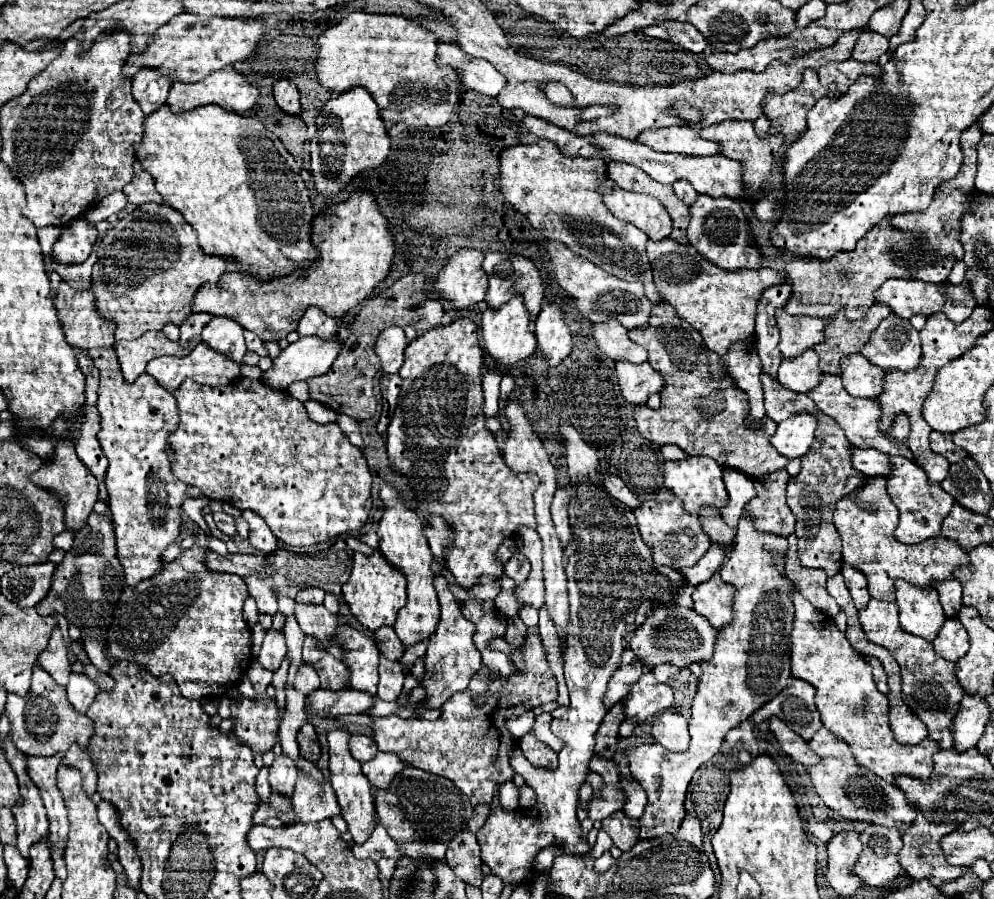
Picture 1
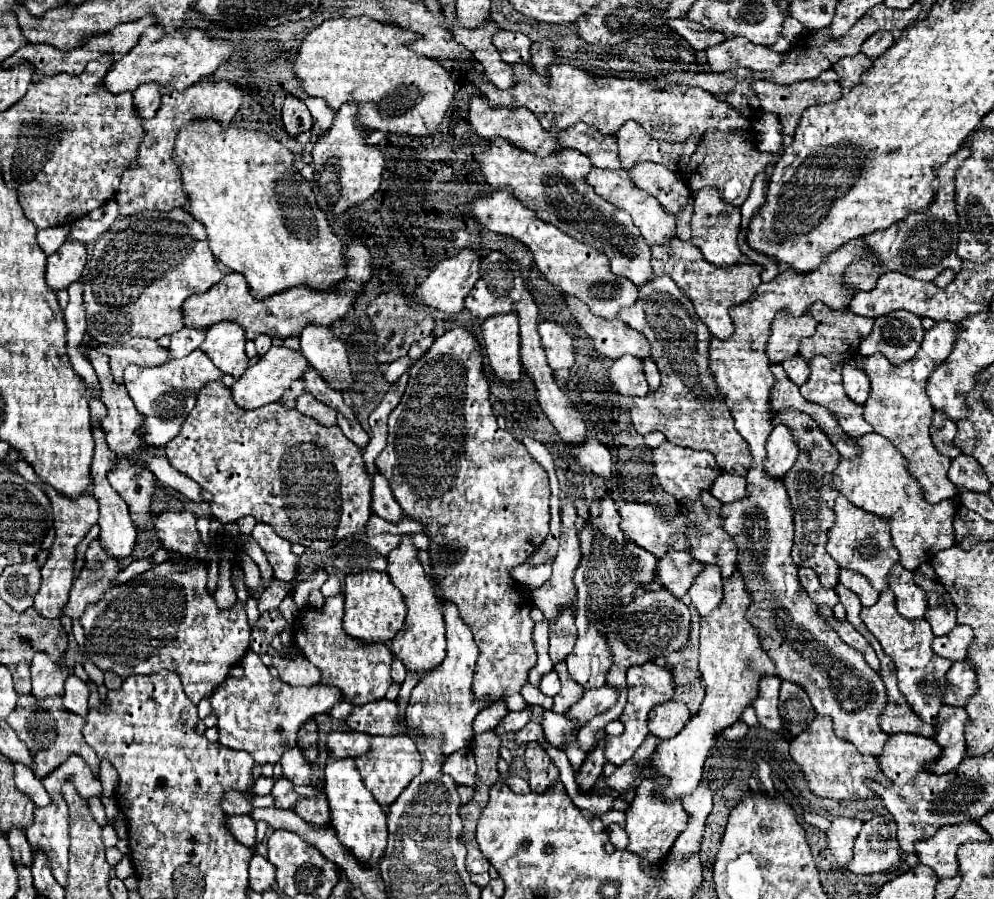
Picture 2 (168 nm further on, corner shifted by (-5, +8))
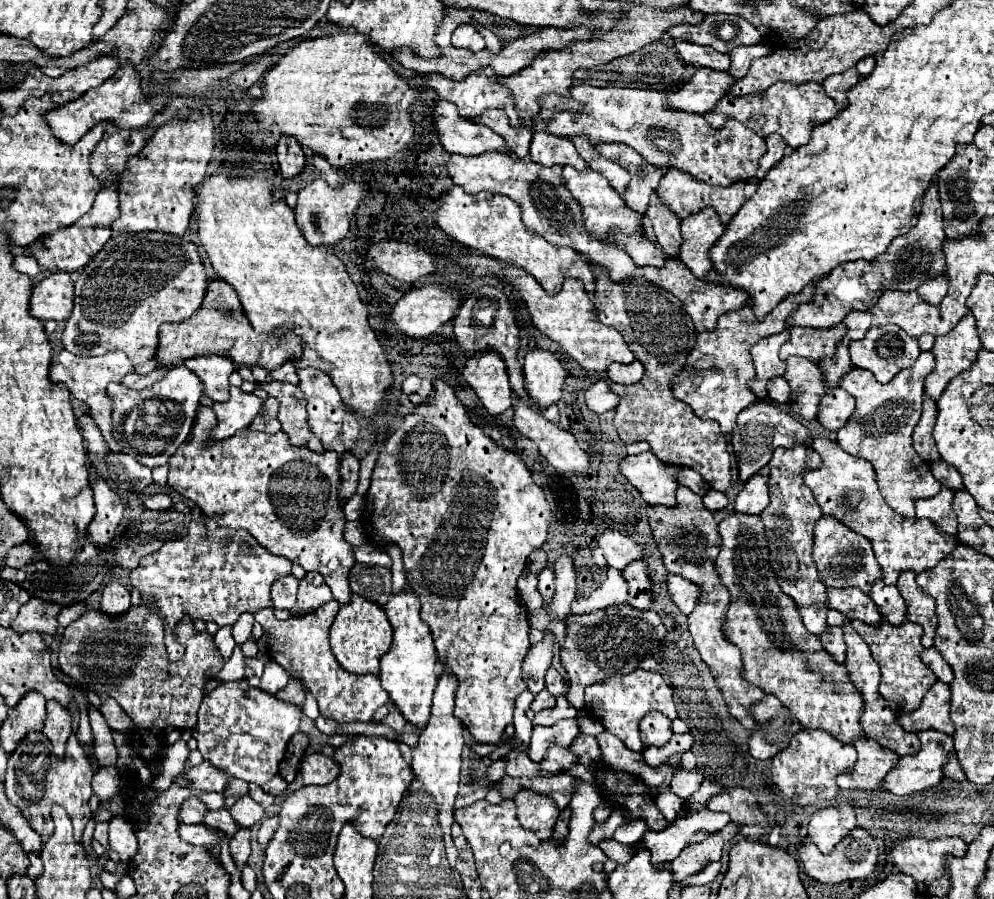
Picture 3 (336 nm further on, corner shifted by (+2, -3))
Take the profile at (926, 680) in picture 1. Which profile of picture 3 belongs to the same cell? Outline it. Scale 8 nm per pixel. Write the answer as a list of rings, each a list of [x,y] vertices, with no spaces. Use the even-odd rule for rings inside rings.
[[[854,620],[852,628],[864,638],[864,642],[870,646],[872,658],[880,664],[880,672],[882,672],[880,694],[888,702],[890,710],[894,710],[898,716],[914,712],[920,706],[924,694],[936,682],[936,676],[920,660],[922,626],[916,622],[904,622],[900,626],[890,626],[886,624],[886,620],[882,620],[882,626],[874,628],[874,626],[862,624],[860,620]]]

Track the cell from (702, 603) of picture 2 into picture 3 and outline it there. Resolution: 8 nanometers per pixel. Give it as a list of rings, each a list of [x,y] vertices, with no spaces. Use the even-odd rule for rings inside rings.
[[[674,574],[666,576],[666,584],[668,584],[668,594],[670,594],[672,602],[684,614],[690,614],[698,602],[698,586],[690,584],[690,580],[674,576]]]

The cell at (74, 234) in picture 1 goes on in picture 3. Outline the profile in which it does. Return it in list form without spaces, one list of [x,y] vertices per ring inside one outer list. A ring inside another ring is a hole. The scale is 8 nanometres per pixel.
[[[50,274],[34,290],[30,298],[30,316],[42,322],[68,320],[74,308],[74,284],[70,274]]]

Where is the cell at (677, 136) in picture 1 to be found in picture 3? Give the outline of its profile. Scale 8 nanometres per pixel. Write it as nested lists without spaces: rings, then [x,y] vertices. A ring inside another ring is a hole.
[[[596,144],[594,148],[600,146],[600,154],[606,156],[608,160],[620,164],[626,168],[632,176],[630,188],[626,190],[626,206],[644,214],[648,208],[648,196],[658,190],[658,184],[666,172],[666,168],[654,168],[648,160],[644,160],[638,152],[634,152],[626,144]]]

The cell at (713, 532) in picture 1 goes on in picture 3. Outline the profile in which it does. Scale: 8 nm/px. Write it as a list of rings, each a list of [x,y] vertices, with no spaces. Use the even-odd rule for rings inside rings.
[[[680,486],[676,490],[676,506],[666,508],[666,506],[648,506],[646,512],[648,524],[652,528],[652,536],[658,544],[660,558],[664,562],[664,568],[670,574],[678,574],[692,584],[698,584],[700,588],[700,598],[694,608],[694,612],[688,616],[688,630],[694,640],[694,646],[698,648],[702,660],[710,668],[718,690],[722,692],[722,698],[728,706],[730,716],[734,716],[744,728],[754,728],[754,720],[750,716],[750,704],[756,700],[762,700],[766,696],[760,688],[754,688],[742,680],[742,660],[738,648],[730,644],[722,636],[722,616],[726,612],[726,604],[730,602],[730,594],[726,588],[722,588],[722,582],[718,580],[718,574],[714,574],[714,560],[720,552],[720,534],[716,520],[710,510],[704,508],[702,496],[694,494],[690,488]]]

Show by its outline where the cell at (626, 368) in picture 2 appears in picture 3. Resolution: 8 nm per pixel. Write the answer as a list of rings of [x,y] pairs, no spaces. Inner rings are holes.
[[[604,380],[592,384],[592,386],[586,390],[584,398],[586,398],[588,408],[590,408],[592,412],[596,412],[596,414],[604,414],[604,412],[614,410],[614,408],[618,406],[618,396],[610,390],[608,382],[604,382]]]

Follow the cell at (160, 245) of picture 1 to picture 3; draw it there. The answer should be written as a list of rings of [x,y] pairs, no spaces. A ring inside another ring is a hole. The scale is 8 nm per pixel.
[[[162,232],[112,236],[76,278],[74,312],[62,332],[62,344],[82,358],[122,350],[138,368],[156,352],[158,326],[190,318],[202,304],[206,284],[204,264],[192,242]]]

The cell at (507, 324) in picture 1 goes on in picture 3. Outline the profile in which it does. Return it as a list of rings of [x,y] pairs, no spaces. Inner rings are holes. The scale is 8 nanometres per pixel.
[[[484,352],[482,356],[468,358],[462,376],[472,386],[482,408],[490,416],[498,416],[510,408],[514,392],[500,356],[494,356],[494,352]]]

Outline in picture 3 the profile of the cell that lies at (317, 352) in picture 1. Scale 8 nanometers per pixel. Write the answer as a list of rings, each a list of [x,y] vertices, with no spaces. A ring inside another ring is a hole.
[[[232,386],[228,402],[212,404],[212,410],[216,414],[216,426],[208,432],[208,438],[212,442],[220,442],[234,436],[238,430],[246,430],[250,426],[250,420],[254,420],[260,408],[262,408],[260,398]]]

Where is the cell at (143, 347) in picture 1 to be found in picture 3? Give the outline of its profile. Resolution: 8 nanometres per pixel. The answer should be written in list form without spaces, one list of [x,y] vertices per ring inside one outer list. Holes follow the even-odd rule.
[[[60,350],[60,352],[56,352],[56,356],[52,356],[48,378],[54,384],[60,384],[60,382],[66,384],[70,394],[74,398],[86,402],[92,408],[92,412],[110,412],[110,400],[106,400],[106,386],[110,382],[120,382],[120,378],[124,378],[130,372],[134,372],[134,366],[130,364],[130,360],[124,352],[110,352],[110,354],[98,356],[98,358],[80,358],[80,356],[74,356],[72,352]]]

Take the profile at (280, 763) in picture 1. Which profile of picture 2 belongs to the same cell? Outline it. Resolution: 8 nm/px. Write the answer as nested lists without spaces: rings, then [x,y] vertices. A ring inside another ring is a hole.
[[[281,775],[279,779],[275,779],[275,785],[273,785],[273,791],[271,791],[271,795],[275,797],[275,807],[279,809],[291,809],[293,805],[295,805],[295,801],[297,801],[297,793],[295,793],[295,785],[285,777],[285,775]]]

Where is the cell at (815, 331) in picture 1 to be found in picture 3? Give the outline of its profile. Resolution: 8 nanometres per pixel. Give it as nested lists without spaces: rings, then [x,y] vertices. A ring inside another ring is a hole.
[[[784,330],[780,334],[762,338],[760,342],[754,344],[752,348],[752,358],[754,358],[754,366],[756,366],[756,380],[748,382],[748,388],[754,392],[756,398],[764,398],[766,396],[766,382],[774,376],[782,376],[786,370],[786,364],[780,362],[778,358],[778,350],[780,344],[784,344],[790,338],[790,332]]]

